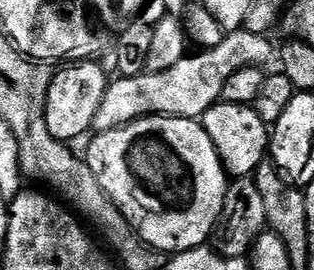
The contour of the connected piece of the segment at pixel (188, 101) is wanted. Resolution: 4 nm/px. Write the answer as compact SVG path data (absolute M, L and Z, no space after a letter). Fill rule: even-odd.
M228 33L214 43L211 49L206 49L195 57L182 57L180 63L176 63L176 67L168 67L168 71L147 71L139 77L119 76L118 81L111 80L107 84L104 101L96 111L93 132L99 134L119 129L122 125L130 125L142 117L201 119L212 106L219 104L224 83L228 83L228 79L232 79L236 71L253 65L265 66L265 61L270 57L270 39L261 33Z

